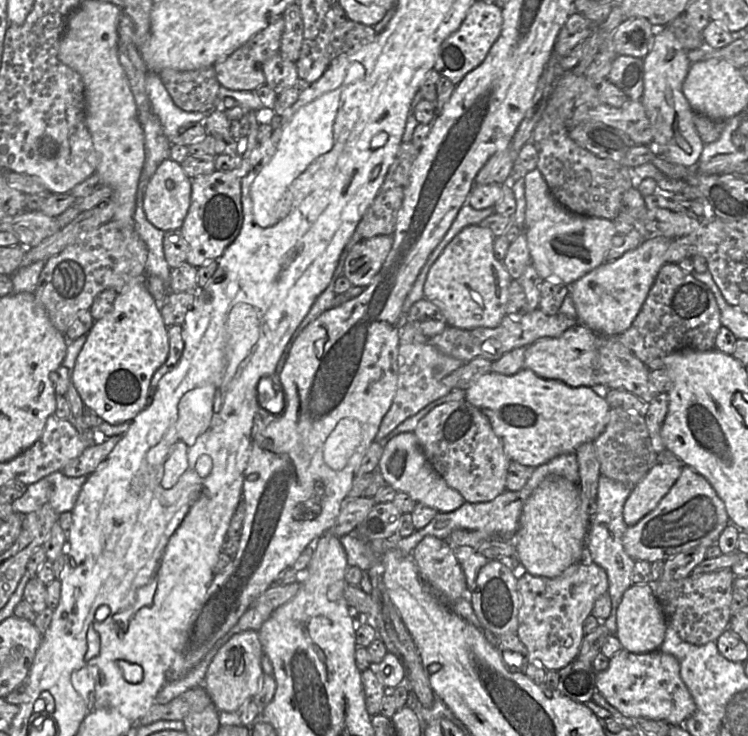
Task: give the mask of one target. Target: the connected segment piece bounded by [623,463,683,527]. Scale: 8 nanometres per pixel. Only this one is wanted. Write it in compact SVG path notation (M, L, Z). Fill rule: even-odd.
M658 463L649 470L624 504L623 518L627 527L636 525L657 507L680 477L682 469L683 467Z

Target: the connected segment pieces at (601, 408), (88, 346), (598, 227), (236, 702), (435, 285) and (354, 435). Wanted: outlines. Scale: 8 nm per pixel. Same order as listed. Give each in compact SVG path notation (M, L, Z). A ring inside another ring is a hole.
M522 368L509 376L491 371L482 375L465 390L465 400L488 418L509 459L533 468L559 455L576 453L576 449L583 443L594 442L604 431L611 408L605 397L597 395L591 387L571 387L561 381L544 379L528 368Z
M143 279L133 281L118 293L111 311L95 320L86 334L85 343L70 373L71 382L84 405L94 410L109 424L131 422L144 409L151 378L168 357L167 328L160 312L160 305L146 288Z
M536 168L524 176L524 196L526 201L525 228L522 234L525 235L528 243L531 264L543 280L572 284L604 263L612 238L617 234L613 220L582 216L568 211L553 197L545 179Z
M246 630L233 635L214 656L207 669L203 686L223 716L236 716L260 689L264 675L261 665L263 653L258 632Z
M470 225L444 248L424 283L424 298L436 305L448 326L470 330L494 328L505 316L511 276L494 256L495 236L488 228Z
M342 419L324 445L324 462L335 471L342 470L362 440L362 429L356 419Z

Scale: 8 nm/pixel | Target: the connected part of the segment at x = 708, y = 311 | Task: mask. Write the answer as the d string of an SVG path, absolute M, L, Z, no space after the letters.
M665 263L662 268L659 270L657 277L649 290L647 298L643 303L639 313L637 314L636 318L634 319L632 325L623 333L619 335L606 335L610 337L616 337L617 341L627 347L631 353L639 359L650 371L657 370L663 367L664 359L675 351L679 351L685 348L689 348L692 350L697 351L709 351L715 348L715 339L719 329L722 327L721 320L720 320L720 310L717 305L715 296L713 295L712 291L709 289L707 285L695 279L692 274L686 273L681 270L681 268L676 263Z

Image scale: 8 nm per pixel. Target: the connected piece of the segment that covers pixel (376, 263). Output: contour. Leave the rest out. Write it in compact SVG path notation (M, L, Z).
M378 235L355 244L344 261L342 275L353 286L367 287L381 269L392 244L390 235Z

